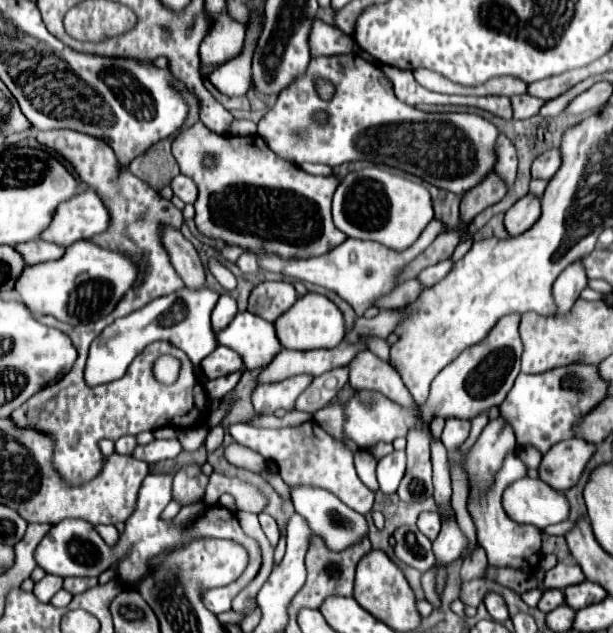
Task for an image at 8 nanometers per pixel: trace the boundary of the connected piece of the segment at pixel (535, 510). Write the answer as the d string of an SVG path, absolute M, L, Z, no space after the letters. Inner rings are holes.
M531 477L513 481L503 491L503 507L513 521L535 525L539 529L561 523L569 515L569 503L565 495L551 489L541 479Z

